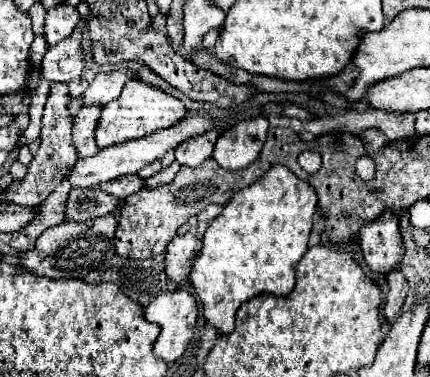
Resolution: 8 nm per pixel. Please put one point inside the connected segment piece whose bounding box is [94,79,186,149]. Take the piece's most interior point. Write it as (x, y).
(144, 109)

